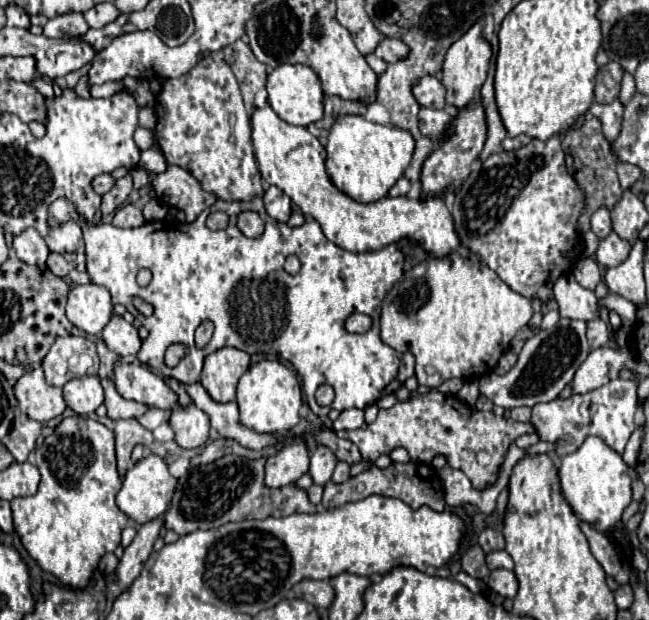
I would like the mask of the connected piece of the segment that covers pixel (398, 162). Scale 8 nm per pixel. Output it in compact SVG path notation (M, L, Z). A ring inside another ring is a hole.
M339 116L329 130L325 170L331 182L357 202L375 202L385 198L389 188L403 176L413 156L413 138L407 130L381 126L361 116Z

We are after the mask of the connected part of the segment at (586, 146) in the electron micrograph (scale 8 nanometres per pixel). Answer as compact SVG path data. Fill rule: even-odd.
M587 116L583 126L577 128L577 130L569 130L565 136L563 136L563 152L565 152L565 160L567 160L567 168L571 172L571 176L579 182L579 186L585 190L587 194L587 208L583 212L583 216L579 218L577 222L577 230L581 234L589 232L589 222L591 222L591 216L597 208L605 206L607 210L611 210L617 202L619 202L619 196L623 194L621 186L619 186L619 178L617 178L617 162L613 158L613 152L611 152L611 144L607 142L607 138L603 136L603 130L601 130L601 124L599 124L599 118L595 116Z

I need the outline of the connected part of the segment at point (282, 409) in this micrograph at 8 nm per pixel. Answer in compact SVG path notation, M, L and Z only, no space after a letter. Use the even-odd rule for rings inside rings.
M261 360L251 364L249 370L239 378L237 384L237 404L243 426L261 434L281 434L293 428L301 416L299 408L303 404L301 386L291 368L277 360Z

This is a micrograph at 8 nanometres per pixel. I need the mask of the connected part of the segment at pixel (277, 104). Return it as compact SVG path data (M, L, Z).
M279 64L269 76L267 76L267 102L275 110L275 114L297 126L309 126L311 122L317 122L323 118L323 90L317 74L305 66L305 64Z

